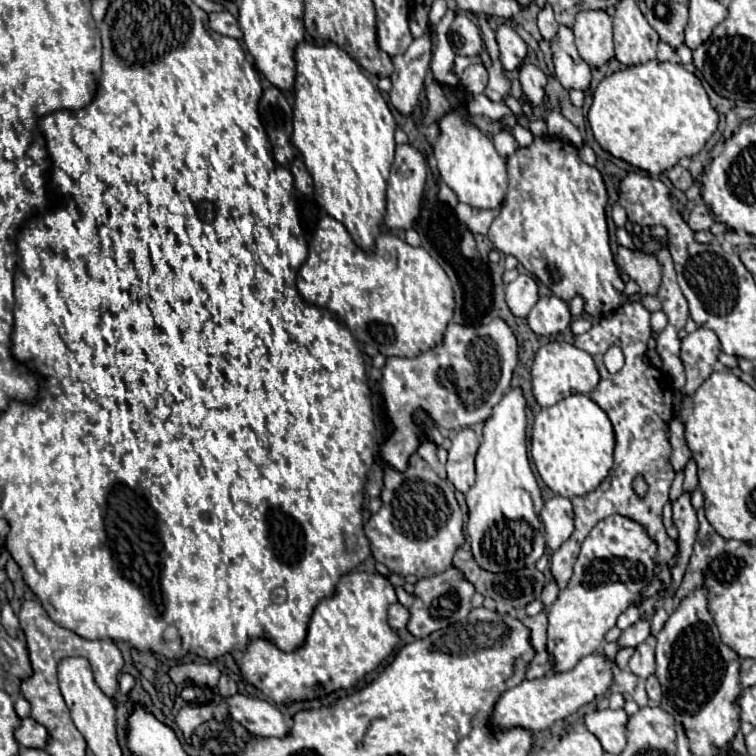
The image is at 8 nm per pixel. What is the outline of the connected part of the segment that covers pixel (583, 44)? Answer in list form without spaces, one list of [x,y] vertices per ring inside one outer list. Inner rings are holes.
[[[581,10],[577,14],[573,34],[579,56],[589,66],[603,66],[615,56],[611,16],[605,10]]]

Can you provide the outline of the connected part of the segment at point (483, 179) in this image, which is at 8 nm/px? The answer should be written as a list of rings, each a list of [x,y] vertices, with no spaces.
[[[461,110],[449,112],[439,120],[441,136],[433,150],[437,158],[437,170],[441,180],[457,194],[457,200],[479,210],[495,210],[507,192],[507,170],[505,160],[497,154],[493,142],[479,132],[473,124],[461,122]]]

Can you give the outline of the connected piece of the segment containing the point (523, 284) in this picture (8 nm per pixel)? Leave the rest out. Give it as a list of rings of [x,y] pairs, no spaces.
[[[521,274],[517,280],[513,280],[511,284],[507,284],[507,306],[513,312],[513,316],[517,318],[525,318],[529,314],[529,310],[535,306],[537,302],[537,282],[533,280],[533,276]]]

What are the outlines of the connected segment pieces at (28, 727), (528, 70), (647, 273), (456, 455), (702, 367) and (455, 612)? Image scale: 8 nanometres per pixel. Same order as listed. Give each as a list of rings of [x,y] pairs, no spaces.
[[[27,716],[21,718],[21,726],[15,730],[15,740],[25,748],[45,748],[47,730]]]
[[[527,62],[519,68],[519,80],[521,80],[521,88],[523,88],[525,96],[529,98],[529,102],[533,106],[539,106],[543,102],[543,96],[545,96],[547,74],[539,66]]]
[[[619,246],[617,252],[617,266],[623,274],[627,274],[631,280],[639,284],[641,294],[657,294],[661,272],[655,256],[643,254],[643,252],[631,252],[623,246]]]
[[[471,428],[461,430],[453,438],[453,446],[449,450],[449,460],[447,460],[447,478],[449,482],[459,490],[467,492],[473,482],[475,482],[475,466],[473,458],[479,448],[479,438]]]
[[[697,328],[693,334],[687,334],[681,340],[681,360],[687,376],[683,394],[691,396],[703,384],[703,380],[709,378],[719,350],[721,344],[717,334],[707,328]]]
[[[449,568],[447,572],[439,574],[439,576],[431,576],[431,578],[421,578],[415,584],[415,592],[407,594],[401,586],[397,588],[397,598],[399,602],[409,610],[411,618],[407,624],[407,630],[415,636],[415,638],[423,638],[429,636],[435,630],[447,628],[459,620],[463,620],[469,610],[471,610],[471,596],[473,596],[475,588],[473,584],[469,584],[461,572],[457,568]]]

